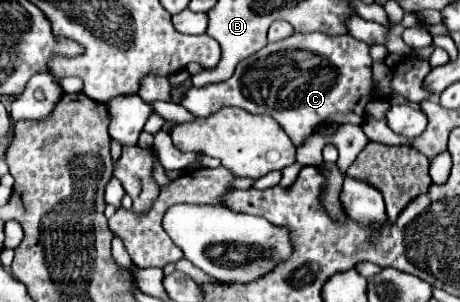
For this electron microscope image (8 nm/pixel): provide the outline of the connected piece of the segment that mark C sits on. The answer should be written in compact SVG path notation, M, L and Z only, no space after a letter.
M294 32L286 40L270 42L254 56L242 60L234 74L216 84L208 84L202 88L190 88L184 94L184 100L180 102L190 114L194 116L210 116L218 108L224 106L238 106L250 114L268 114L272 116L284 132L290 136L290 140L300 146L318 124L362 124L362 112L366 112L366 104L378 96L378 90L372 84L372 60L370 60L370 46L358 40L350 40L350 36L326 36L322 32L308 32L300 34Z

